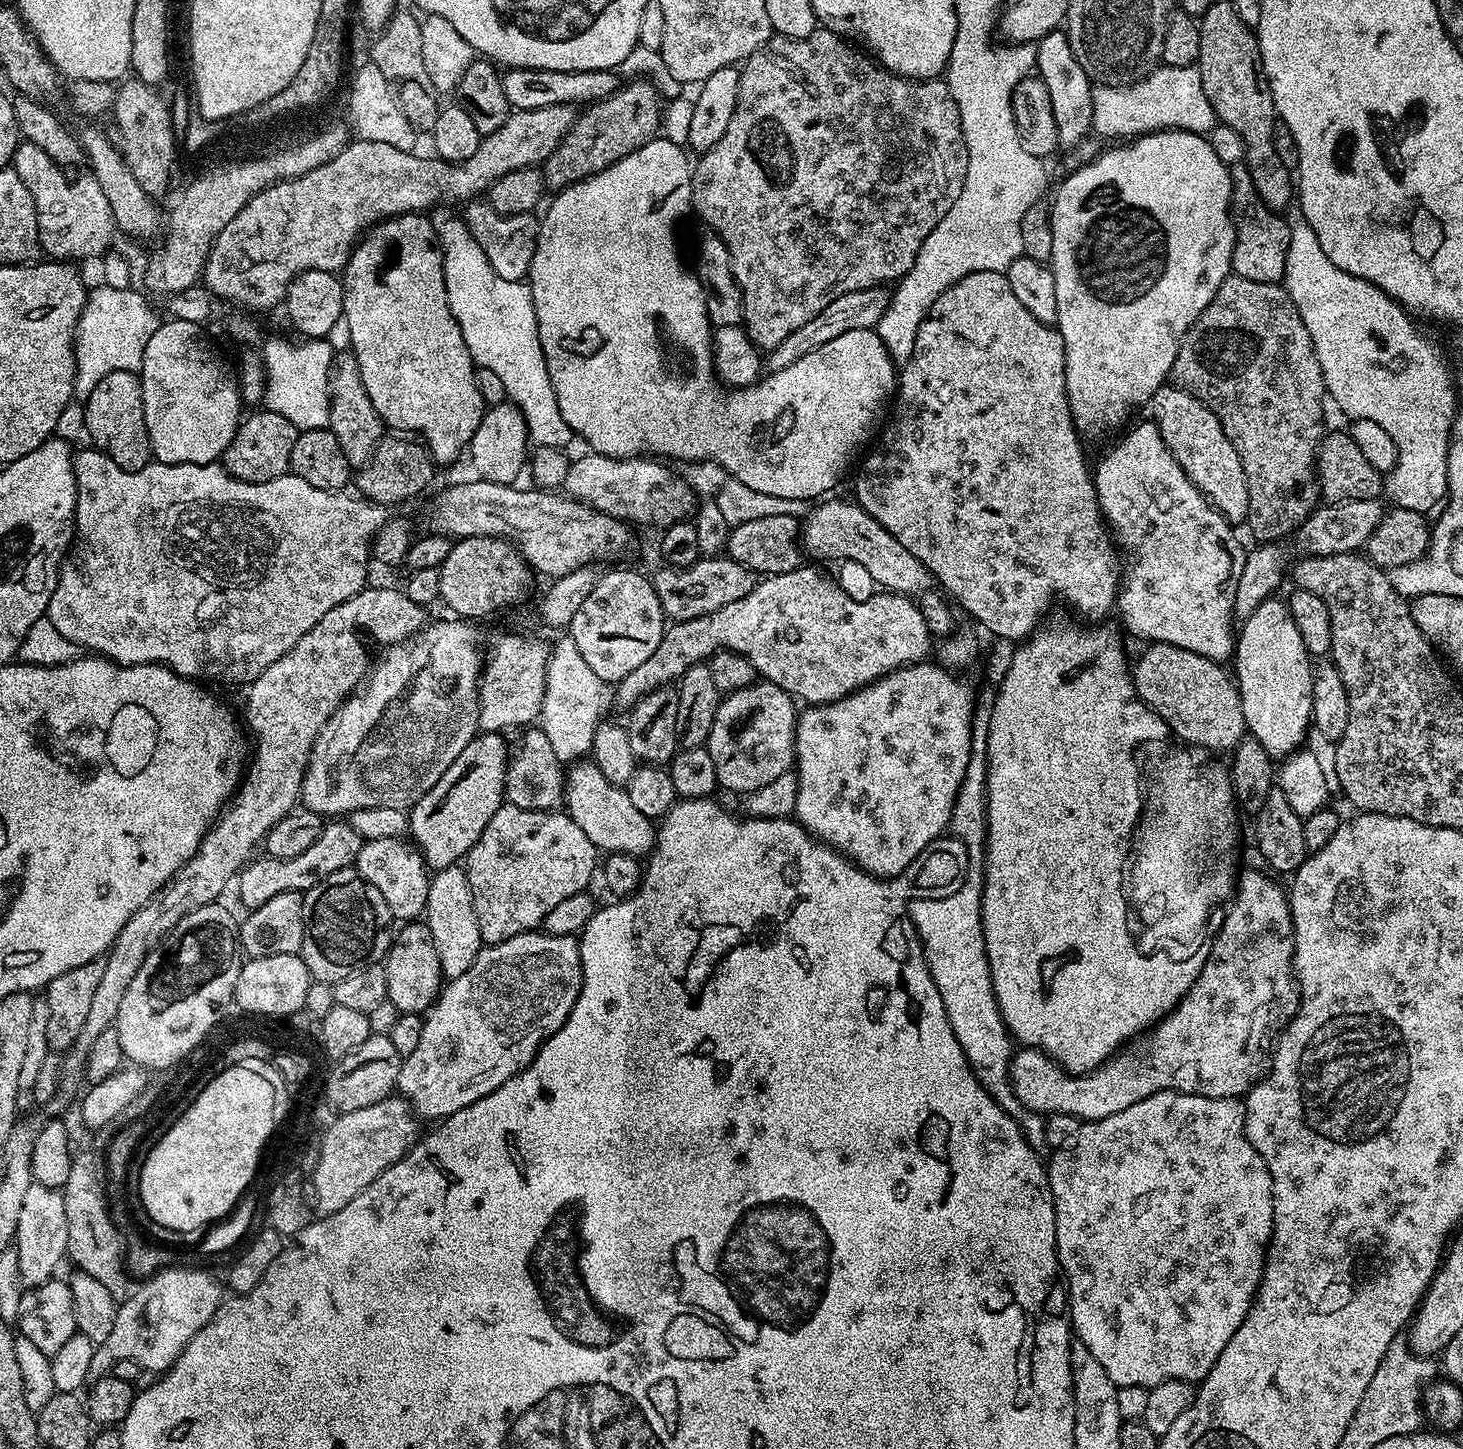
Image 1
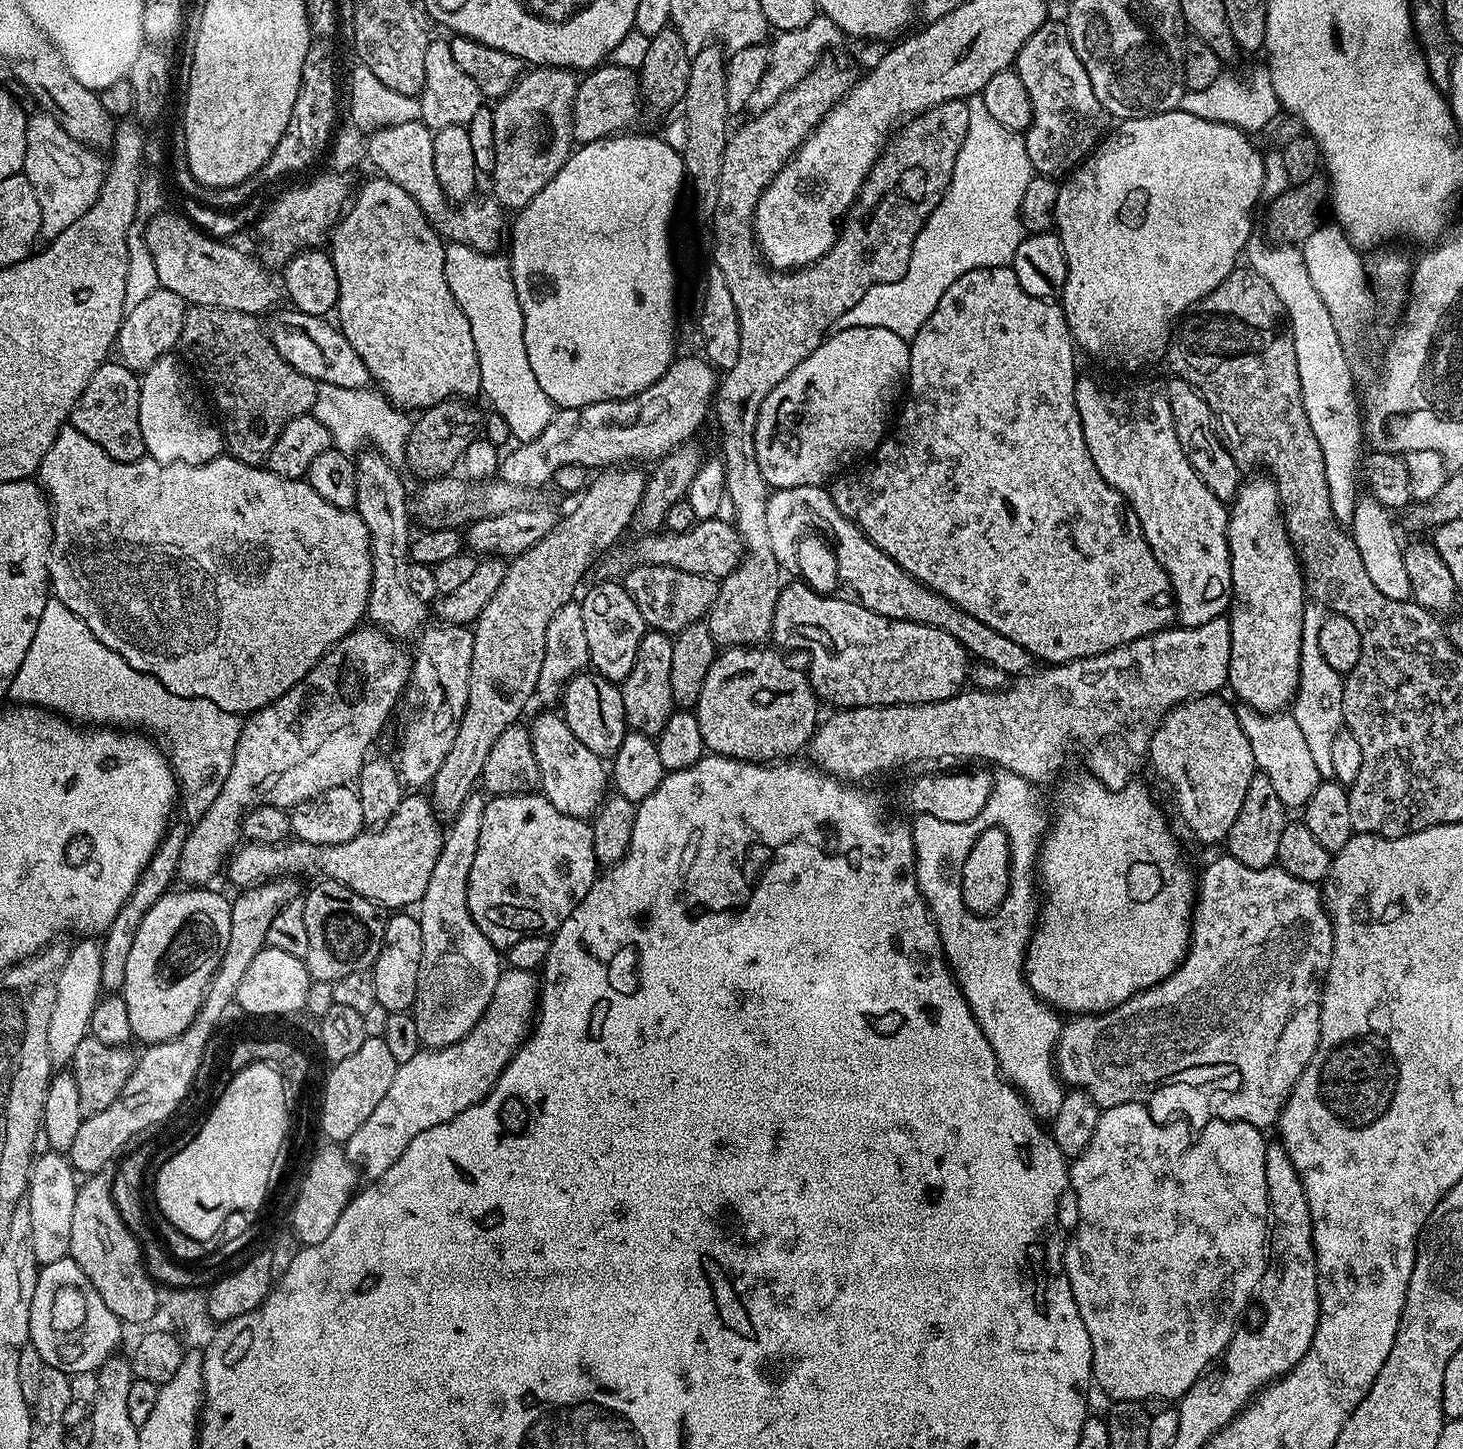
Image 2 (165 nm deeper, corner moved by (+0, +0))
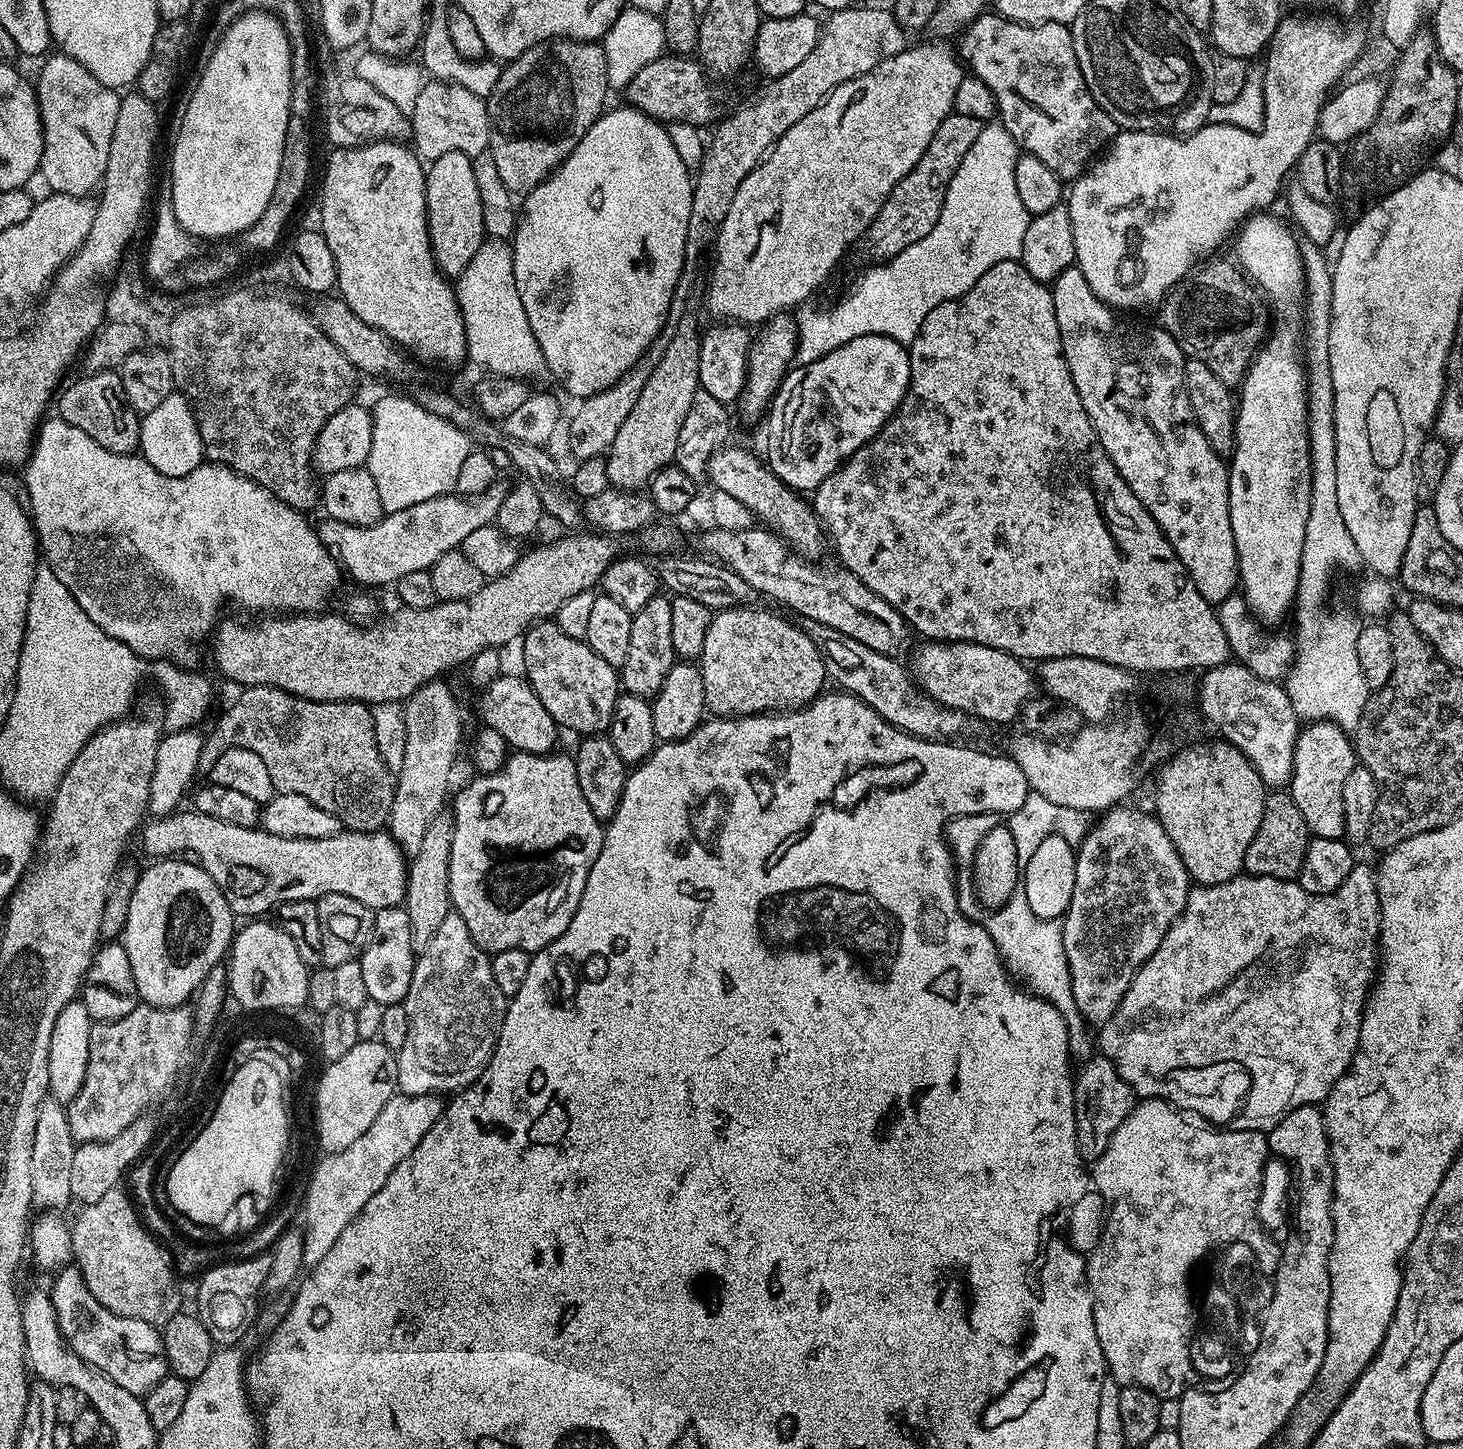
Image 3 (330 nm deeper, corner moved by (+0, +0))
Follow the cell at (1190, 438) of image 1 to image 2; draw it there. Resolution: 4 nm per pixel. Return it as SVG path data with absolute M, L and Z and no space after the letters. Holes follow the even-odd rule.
M1169 379L1166 391L1170 398L1170 414L1174 414L1174 430L1178 434L1178 442L1182 446L1182 454L1194 466L1198 478L1206 482L1206 486L1218 499L1231 502L1236 499L1236 492L1242 483L1242 469L1234 462L1234 458L1228 453L1228 445L1224 443L1212 415L1210 406L1202 398L1202 394L1190 382Z

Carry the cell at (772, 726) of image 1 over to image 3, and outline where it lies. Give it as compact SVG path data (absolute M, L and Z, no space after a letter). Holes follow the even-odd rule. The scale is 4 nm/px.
M741 606L727 608L713 615L706 630L706 642L698 658L702 686L706 694L705 709L713 717L758 716L791 712L806 707L825 691L826 673L824 659L820 657L818 646L800 628L799 623L787 620L787 615L779 616L761 606Z

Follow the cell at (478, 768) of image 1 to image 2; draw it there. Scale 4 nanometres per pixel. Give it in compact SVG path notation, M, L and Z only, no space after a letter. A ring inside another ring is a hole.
M405 795L404 800L394 810L394 814L384 824L375 830L365 830L358 833L350 842L341 844L305 844L302 840L293 839L282 844L250 844L237 847L236 851L226 861L226 876L236 887L236 890L256 888L267 880L274 880L281 874L301 874L300 872L317 872L317 877L333 880L358 894L362 898L373 900L384 910L408 910L419 905L422 894L426 894L426 886L430 882L430 874L434 874L434 862L438 862L438 854L442 854L444 845L445 825L432 806L427 795Z

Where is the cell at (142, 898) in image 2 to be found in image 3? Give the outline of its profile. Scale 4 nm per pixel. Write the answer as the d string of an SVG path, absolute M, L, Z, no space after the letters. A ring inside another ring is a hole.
M248 686L241 692L244 693L217 718L212 733L204 736L202 754L198 754L197 777L211 774L226 750L245 748L262 758L277 793L302 794L302 798L314 802L314 806L322 806L322 810L337 816L347 831L378 832L387 825L396 781L393 769L388 768L386 762L382 762L382 754L378 754L369 705L359 700L307 700L274 686Z

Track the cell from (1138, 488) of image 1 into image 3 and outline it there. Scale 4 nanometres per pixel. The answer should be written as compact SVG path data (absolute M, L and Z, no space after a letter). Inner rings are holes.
M1073 266L1062 270L1062 274L1058 274L1058 278L1051 281L1050 287L1054 298L1054 310L1058 318L1058 334L1062 334L1062 350L1066 358L1066 366L1070 366L1070 378L1074 378L1078 398L1082 398L1082 406L1086 406L1086 414L1090 418L1110 462L1114 462L1114 466L1118 470L1118 474L1122 474L1126 486L1130 486L1130 490L1134 490L1134 494L1142 502L1142 506L1146 506L1146 510L1152 515L1154 522L1158 522L1162 534L1168 539L1170 546L1174 546L1182 566L1188 572L1188 577L1194 582L1194 586L1198 586L1198 594L1202 594L1202 598L1206 598L1208 604L1218 606L1223 600L1233 596L1240 582L1240 563L1234 546L1234 530L1230 526L1229 465L1226 463L1225 457L1217 454L1210 446L1210 442L1206 442L1206 434L1202 434L1202 430L1194 418L1194 410L1190 406L1190 398L1186 394L1186 382L1184 381L1186 359L1184 352L1163 326L1156 325L1155 328L1152 324L1127 324L1126 321L1119 320L1116 317L1119 316L1117 309L1101 302L1098 294L1094 294L1094 290L1090 288L1090 282L1086 282L1086 274L1082 274L1082 270L1078 267Z

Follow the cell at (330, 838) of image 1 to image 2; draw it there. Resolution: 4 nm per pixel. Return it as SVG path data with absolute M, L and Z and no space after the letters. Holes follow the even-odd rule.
M281 874L256 888L243 889L237 895L240 897L231 901L230 942L226 946L226 954L222 954L219 968L212 976L212 981L208 983L204 1001L194 1022L190 1022L187 1030L172 1040L147 1045L143 1049L145 1052L139 1053L136 1069L130 1074L120 1097L110 1102L106 1110L98 1110L98 1114L84 1117L82 1126L78 1126L74 1146L66 1154L77 1173L103 1173L104 1167L108 1163L111 1165L133 1143L131 1140L139 1132L144 1132L155 1124L163 1125L176 1114L176 1108L186 1098L195 1082L207 1044L218 1032L215 1028L216 1018L223 1011L224 1004L231 999L236 985L242 983L250 962L254 962L254 957L267 945L266 930L270 930L274 914L278 914L282 906L301 895L300 884L296 880L299 879L295 875Z

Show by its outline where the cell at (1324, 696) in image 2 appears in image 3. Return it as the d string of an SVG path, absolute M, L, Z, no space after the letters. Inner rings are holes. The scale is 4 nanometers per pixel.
M1305 243L1301 247L1306 293L1305 328L1303 349L1305 367L1308 373L1308 441L1310 442L1310 466L1312 467L1312 489L1310 490L1310 518L1306 518L1306 538L1302 542L1302 566L1300 585L1296 591L1294 620L1296 616L1296 636L1294 635L1294 659L1286 677L1286 687L1290 706L1301 722L1327 722L1344 732L1355 733L1362 722L1362 714L1368 705L1370 689L1366 678L1362 678L1362 665L1358 662L1358 634L1362 620L1356 616L1331 616L1324 609L1324 599L1332 588L1332 575L1336 568L1360 568L1362 561L1358 545L1350 535L1350 530L1342 519L1338 506L1338 462L1336 461L1336 439L1334 438L1334 382L1330 382L1329 326L1332 309L1333 284L1329 261L1316 244Z

